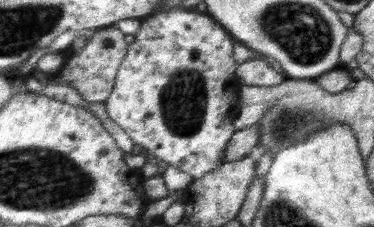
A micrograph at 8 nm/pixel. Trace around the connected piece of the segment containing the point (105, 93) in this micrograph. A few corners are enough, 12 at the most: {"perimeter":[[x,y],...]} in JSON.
{"perimeter":[[101,28],[57,75],[104,103],[128,54],[125,35]]}

